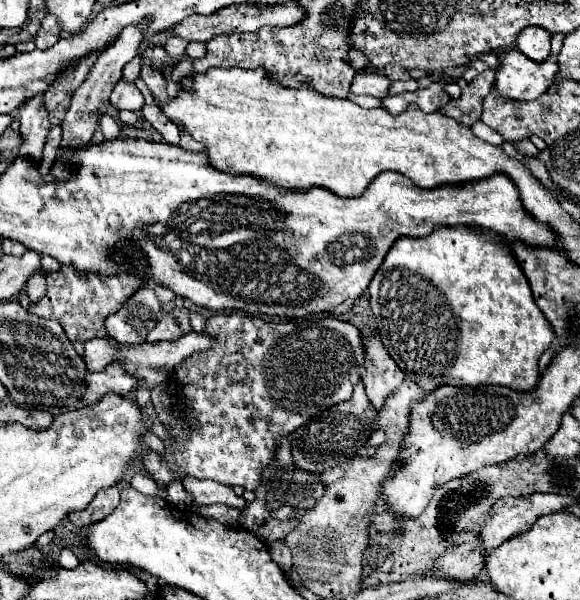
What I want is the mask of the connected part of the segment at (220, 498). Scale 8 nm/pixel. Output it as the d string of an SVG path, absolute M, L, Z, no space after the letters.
M180 478L184 488L188 490L188 494L192 496L194 504L198 506L210 506L210 504L226 504L232 508L242 510L246 506L246 500L242 496L236 496L236 492L226 486L226 484L218 484L214 480L204 480L204 478Z

